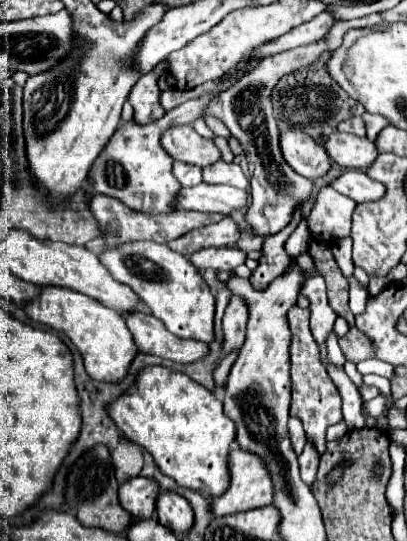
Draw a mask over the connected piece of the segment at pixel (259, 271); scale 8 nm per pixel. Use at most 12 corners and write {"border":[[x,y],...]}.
{"border":[[297,209],[291,225],[263,245],[263,257],[253,271],[255,289],[265,289],[287,265],[285,241],[301,221]]}

